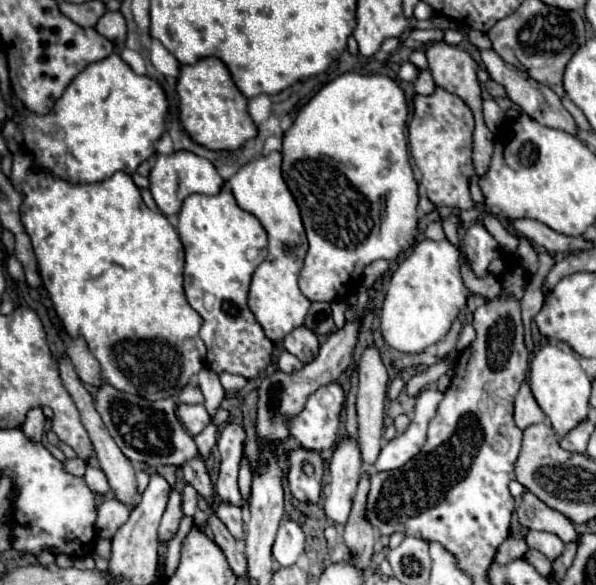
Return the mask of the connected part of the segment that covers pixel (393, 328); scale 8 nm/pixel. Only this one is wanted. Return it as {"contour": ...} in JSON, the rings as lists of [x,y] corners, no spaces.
{"contour":[[[422,239],[416,241],[412,247],[412,253],[398,265],[398,269],[392,273],[388,291],[382,303],[380,311],[380,331],[384,341],[402,353],[422,353],[426,347],[438,343],[450,329],[456,313],[460,307],[466,305],[468,289],[464,287],[462,273],[460,273],[460,251],[456,245],[452,245],[448,239],[442,241],[430,241]]]}

